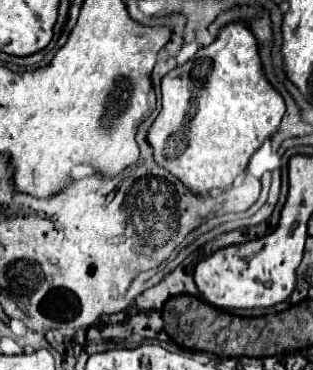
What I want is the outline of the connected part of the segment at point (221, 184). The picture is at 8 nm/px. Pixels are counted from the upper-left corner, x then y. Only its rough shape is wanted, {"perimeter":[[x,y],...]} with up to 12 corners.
{"perimeter":[[244,19],[162,77],[148,141],[192,193],[226,189],[282,95]]}

